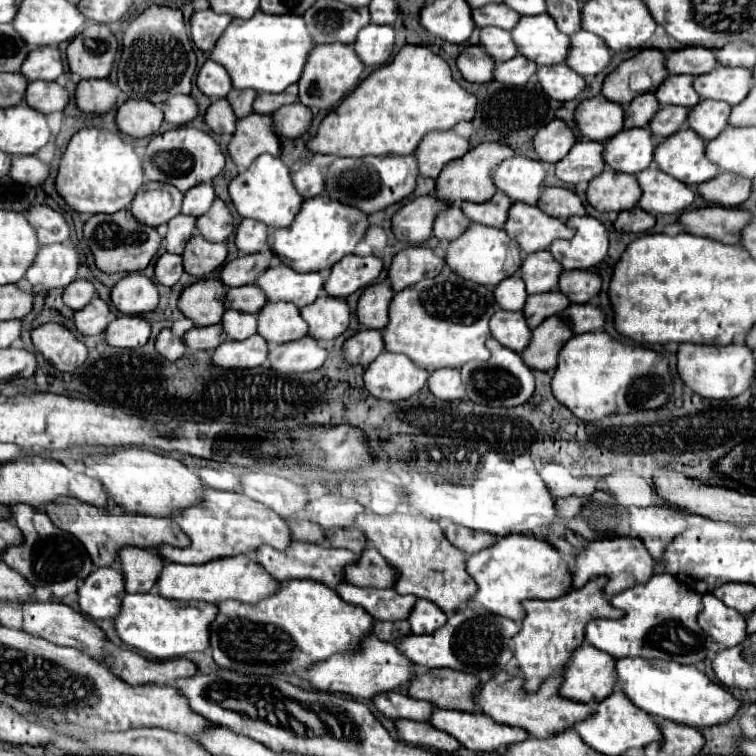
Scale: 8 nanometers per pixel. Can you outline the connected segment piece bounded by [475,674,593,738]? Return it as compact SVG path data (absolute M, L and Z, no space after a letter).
M549 676L547 680L541 682L537 692L523 692L521 688L523 680L521 678L511 678L509 682L505 682L503 686L495 682L495 678L491 678L489 682L481 684L479 690L475 692L475 704L481 708L483 714L491 716L497 724L507 724L507 726L517 726L523 728L529 736L549 736L553 732L563 732L567 728L573 728L575 722L585 720L587 716L593 714L593 706L591 704L581 704L581 702L573 702L573 700L565 700L561 696L557 696L559 684L561 684L561 676Z

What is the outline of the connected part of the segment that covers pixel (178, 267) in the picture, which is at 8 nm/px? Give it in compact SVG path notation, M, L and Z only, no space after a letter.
M161 254L155 264L155 274L159 284L163 286L175 286L183 274L183 256L179 254Z

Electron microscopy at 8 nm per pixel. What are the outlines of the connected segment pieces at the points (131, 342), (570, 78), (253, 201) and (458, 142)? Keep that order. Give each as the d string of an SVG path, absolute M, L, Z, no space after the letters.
M117 316L105 330L105 342L117 348L145 346L151 336L151 322L141 316Z
M567 64L539 68L537 70L537 78L539 78L543 90L551 98L555 98L559 102L575 100L585 90L585 86L587 86L583 76L573 72L573 68L569 68Z
M261 154L245 172L237 174L229 184L229 196L243 218L259 220L271 228L289 228L303 204L301 194L293 186L289 168L281 158L271 154Z
M433 130L425 134L415 150L419 162L419 174L425 178L437 178L443 166L469 152L469 140L453 130Z

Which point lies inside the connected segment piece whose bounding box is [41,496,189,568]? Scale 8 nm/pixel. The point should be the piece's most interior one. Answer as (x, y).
(102, 530)

